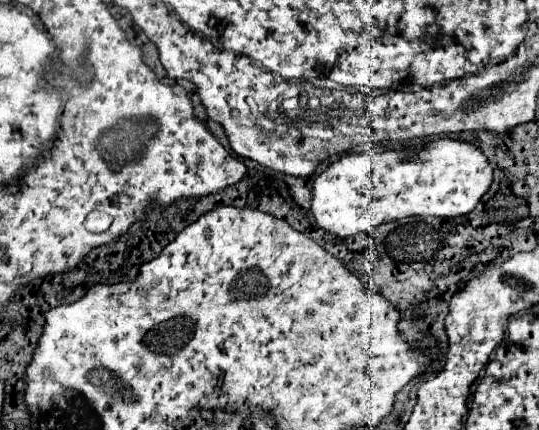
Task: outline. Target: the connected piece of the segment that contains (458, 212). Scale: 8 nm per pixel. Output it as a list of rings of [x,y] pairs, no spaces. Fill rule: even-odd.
[[[451,138],[429,142],[427,150],[411,160],[393,150],[347,154],[315,178],[311,212],[323,230],[347,238],[407,216],[455,218],[469,214],[489,190],[491,180],[493,168],[481,150]]]

